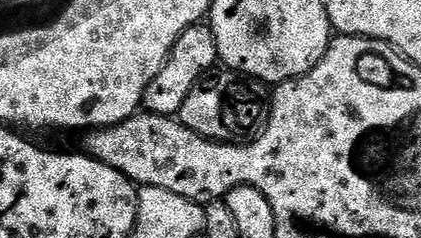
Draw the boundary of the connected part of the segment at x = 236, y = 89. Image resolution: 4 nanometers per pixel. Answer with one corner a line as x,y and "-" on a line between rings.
218,69
195,85
188,101
178,110
177,118
188,129
217,143
232,143
257,139
270,120
272,91
267,84
251,81
236,71

